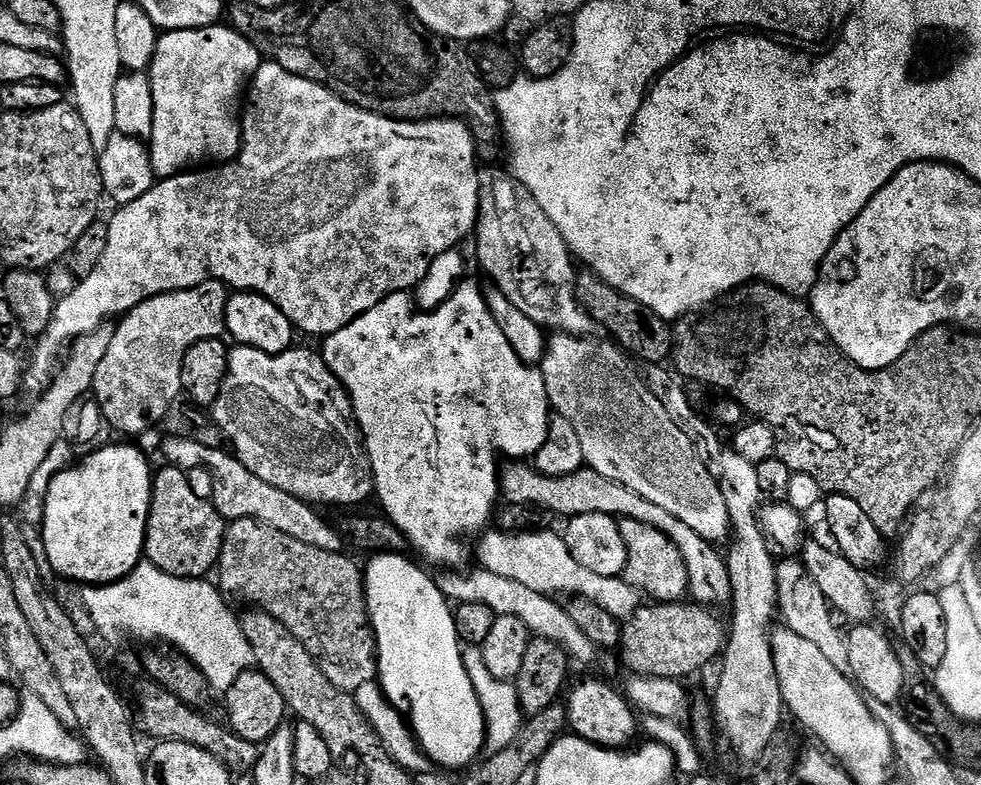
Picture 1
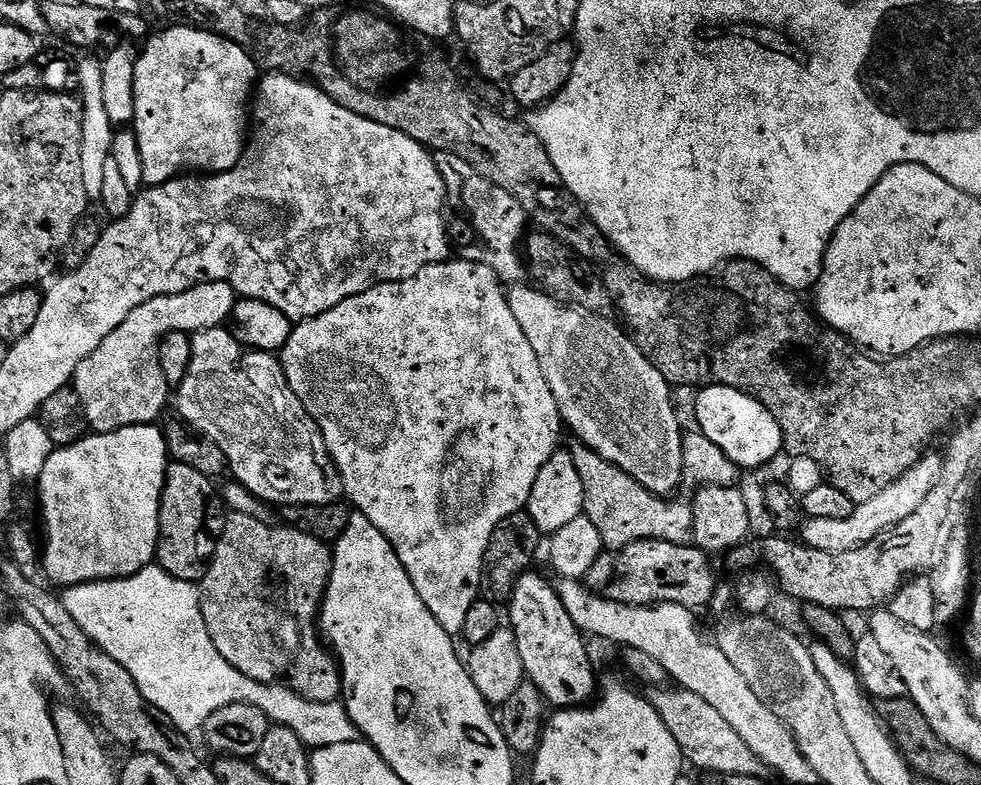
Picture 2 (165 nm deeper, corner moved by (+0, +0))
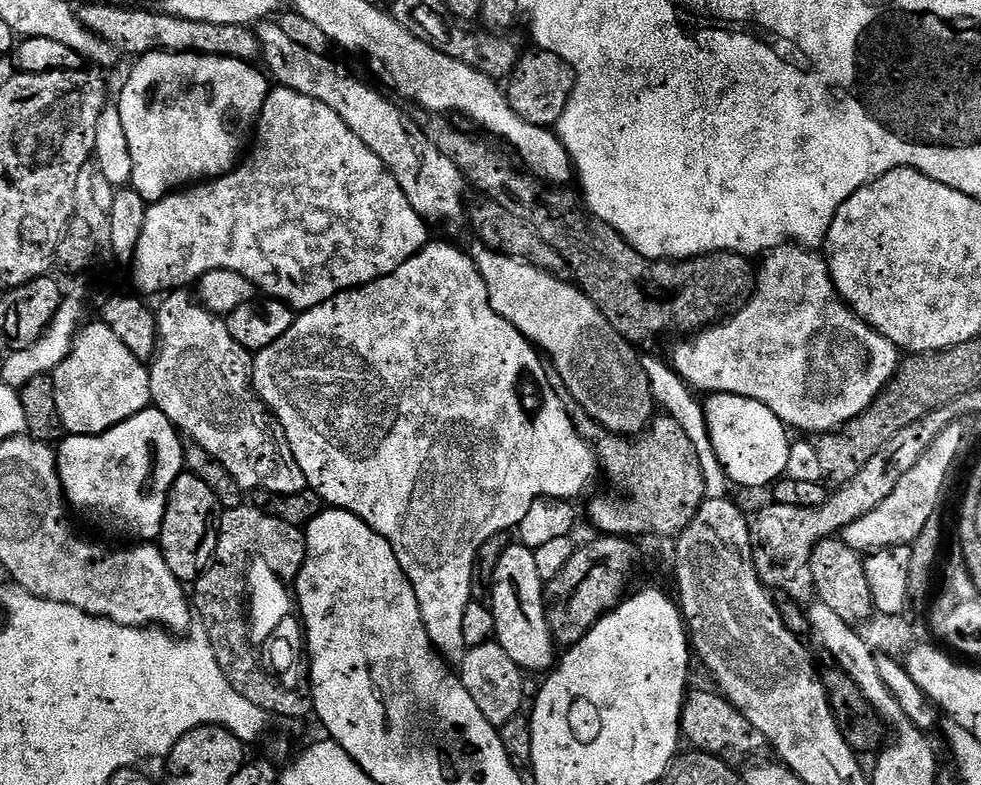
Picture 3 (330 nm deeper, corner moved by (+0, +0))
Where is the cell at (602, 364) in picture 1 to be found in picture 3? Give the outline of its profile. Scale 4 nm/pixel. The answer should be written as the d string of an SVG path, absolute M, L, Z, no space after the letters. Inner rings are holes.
M479 242L473 244L470 255L488 287L490 306L499 316L506 318L506 322L513 324L541 353L547 356L548 352L552 359L551 367L562 374L566 390L570 390L570 394L582 408L608 432L631 437L645 432L657 415L658 405L653 398L641 355L637 355L634 350L635 345L614 330L609 320L600 313L598 306L594 306L594 302L590 302L590 298L575 283L567 284L567 279L551 276L532 264L495 252Z

